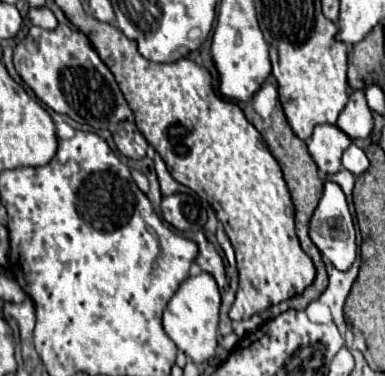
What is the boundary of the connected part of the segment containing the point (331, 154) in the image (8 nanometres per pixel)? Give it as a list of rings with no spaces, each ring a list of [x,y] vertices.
[[[318,124],[306,144],[318,168],[326,174],[332,174],[342,168],[340,158],[350,142],[352,140],[336,124]]]

